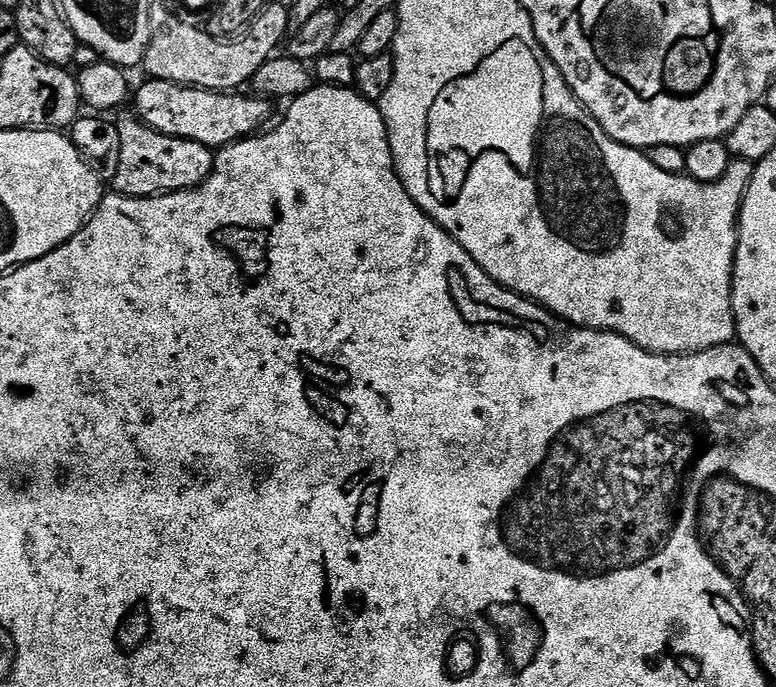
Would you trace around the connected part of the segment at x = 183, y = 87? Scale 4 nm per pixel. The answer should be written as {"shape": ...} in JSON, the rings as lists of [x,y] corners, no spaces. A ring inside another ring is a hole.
{"shape":[[[148,78],[145,81],[137,92],[135,89],[134,112],[155,132],[186,138],[219,150],[238,140],[247,140],[269,127],[268,119],[272,116],[273,105],[255,94],[240,96],[244,94],[211,92],[209,88],[189,88],[187,84],[175,84],[169,80]]]}

